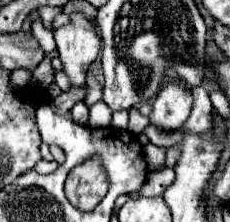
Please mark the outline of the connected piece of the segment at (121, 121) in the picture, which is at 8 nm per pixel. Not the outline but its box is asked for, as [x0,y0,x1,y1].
[110,110,129,130]

